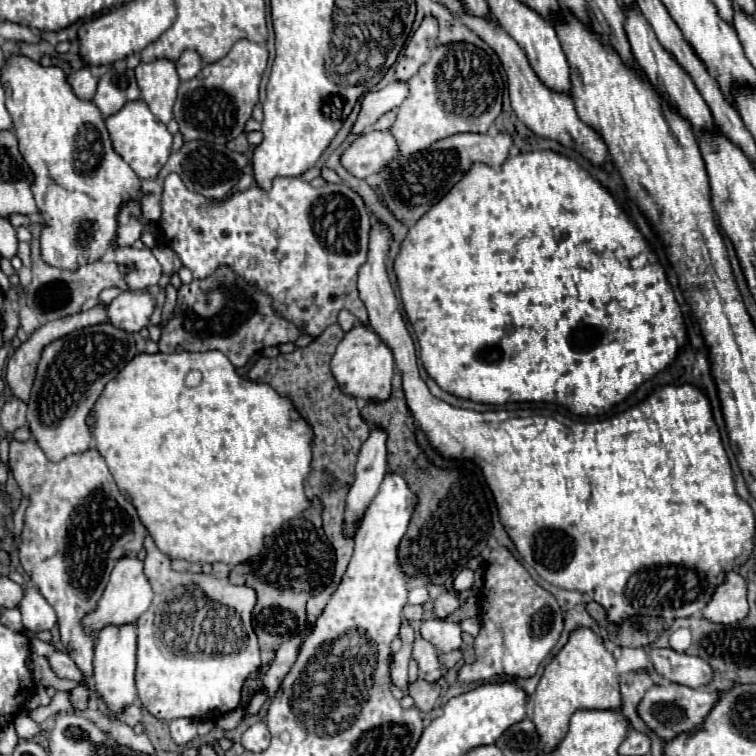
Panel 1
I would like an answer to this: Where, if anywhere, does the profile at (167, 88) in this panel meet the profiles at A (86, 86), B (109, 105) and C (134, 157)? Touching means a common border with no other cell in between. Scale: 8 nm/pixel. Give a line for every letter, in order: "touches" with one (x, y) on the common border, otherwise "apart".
A: apart
B: touches (137, 83)
C: touches (152, 112)

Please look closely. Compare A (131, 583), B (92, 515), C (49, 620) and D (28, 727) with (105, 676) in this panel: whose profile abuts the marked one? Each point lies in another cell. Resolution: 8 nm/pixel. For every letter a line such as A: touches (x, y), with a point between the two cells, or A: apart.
A: touches (113, 624)
B: touches (92, 658)
C: apart
D: apart

